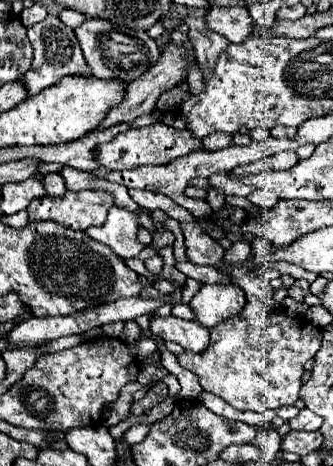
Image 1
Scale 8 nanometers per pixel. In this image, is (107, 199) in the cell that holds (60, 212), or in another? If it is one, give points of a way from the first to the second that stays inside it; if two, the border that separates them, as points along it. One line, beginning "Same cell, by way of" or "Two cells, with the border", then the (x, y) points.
Same cell, by way of (69, 213), (85, 202)

